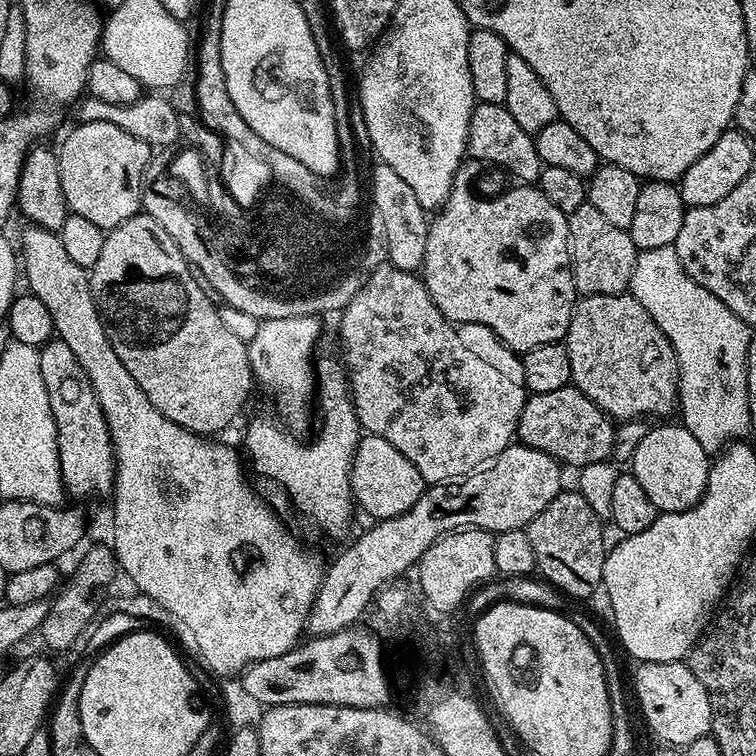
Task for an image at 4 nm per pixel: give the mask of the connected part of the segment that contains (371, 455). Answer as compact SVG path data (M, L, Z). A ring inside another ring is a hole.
M361 435L354 462L350 470L350 482L352 483L353 501L365 512L366 515L372 516L373 521L389 520L398 514L406 514L418 498L422 498L426 487L422 474L418 474L418 466L406 458L386 438L377 436Z

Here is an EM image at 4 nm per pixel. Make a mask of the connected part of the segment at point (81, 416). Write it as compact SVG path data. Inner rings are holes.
M58 338L49 340L40 348L40 357L42 378L50 394L50 410L56 423L60 469L67 495L96 496L99 492L111 493L112 485L116 482L116 455L102 406L94 394L94 386L90 386L90 378L86 378L86 370L78 366L78 358L74 358L70 346Z

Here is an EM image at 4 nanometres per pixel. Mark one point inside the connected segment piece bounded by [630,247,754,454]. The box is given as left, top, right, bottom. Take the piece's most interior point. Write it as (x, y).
(711, 343)

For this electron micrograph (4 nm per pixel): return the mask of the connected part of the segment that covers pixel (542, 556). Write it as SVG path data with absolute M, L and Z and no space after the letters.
M561 490L534 518L528 523L527 533L530 538L530 546L534 546L534 562L536 563L536 572L544 575L554 587L560 592L565 592L568 596L588 596L592 591L601 587L604 579L604 558L606 555L606 543L604 544L604 528L602 519L590 508L589 502L582 496L580 491Z

